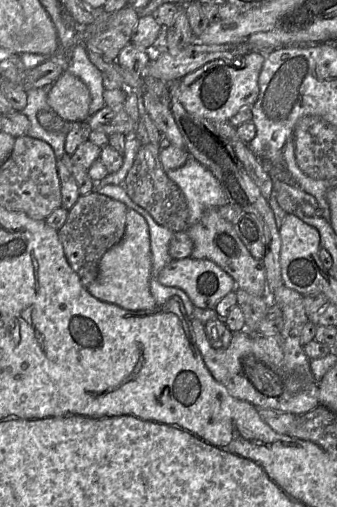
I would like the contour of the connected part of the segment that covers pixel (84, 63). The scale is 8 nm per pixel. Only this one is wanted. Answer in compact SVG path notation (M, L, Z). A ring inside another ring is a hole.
M78 44L69 54L67 70L81 79L89 88L91 104L89 116L105 106L102 72L90 61L85 44Z

